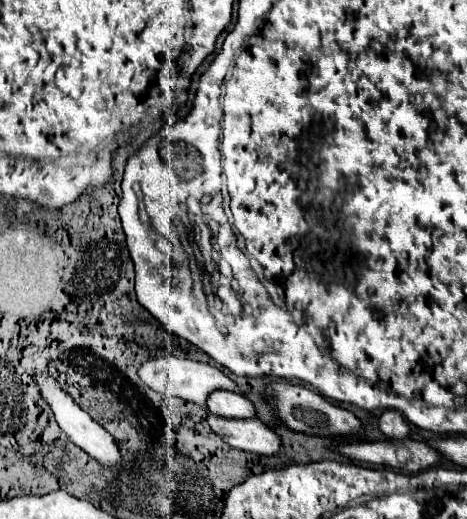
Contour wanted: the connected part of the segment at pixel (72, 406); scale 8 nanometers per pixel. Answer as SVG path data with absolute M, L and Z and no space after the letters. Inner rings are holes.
M34 373L34 381L36 381L36 385L38 385L38 391L40 391L42 399L50 405L50 409L52 409L54 415L56 415L58 425L60 425L62 431L70 437L70 441L72 441L74 445L78 445L82 451L86 451L90 457L94 457L96 461L100 461L102 465L106 465L106 467L116 467L118 461L120 461L120 451L118 451L116 441L112 439L112 435L110 435L104 427L100 427L86 411L82 411L80 405L58 385L58 381L56 381L54 377L50 377L48 373Z

